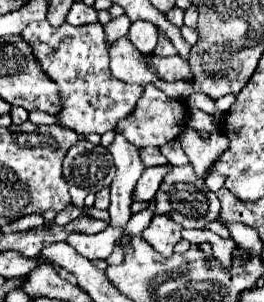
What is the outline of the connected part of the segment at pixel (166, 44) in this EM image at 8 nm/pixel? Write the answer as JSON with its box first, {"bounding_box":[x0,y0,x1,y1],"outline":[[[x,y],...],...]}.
{"bounding_box":[154,33,176,57],"outline":[[[158,33],[158,45],[154,49],[154,55],[156,57],[172,57],[172,55],[176,55],[176,49],[172,49],[170,41],[166,37],[162,37],[162,33]]]}

